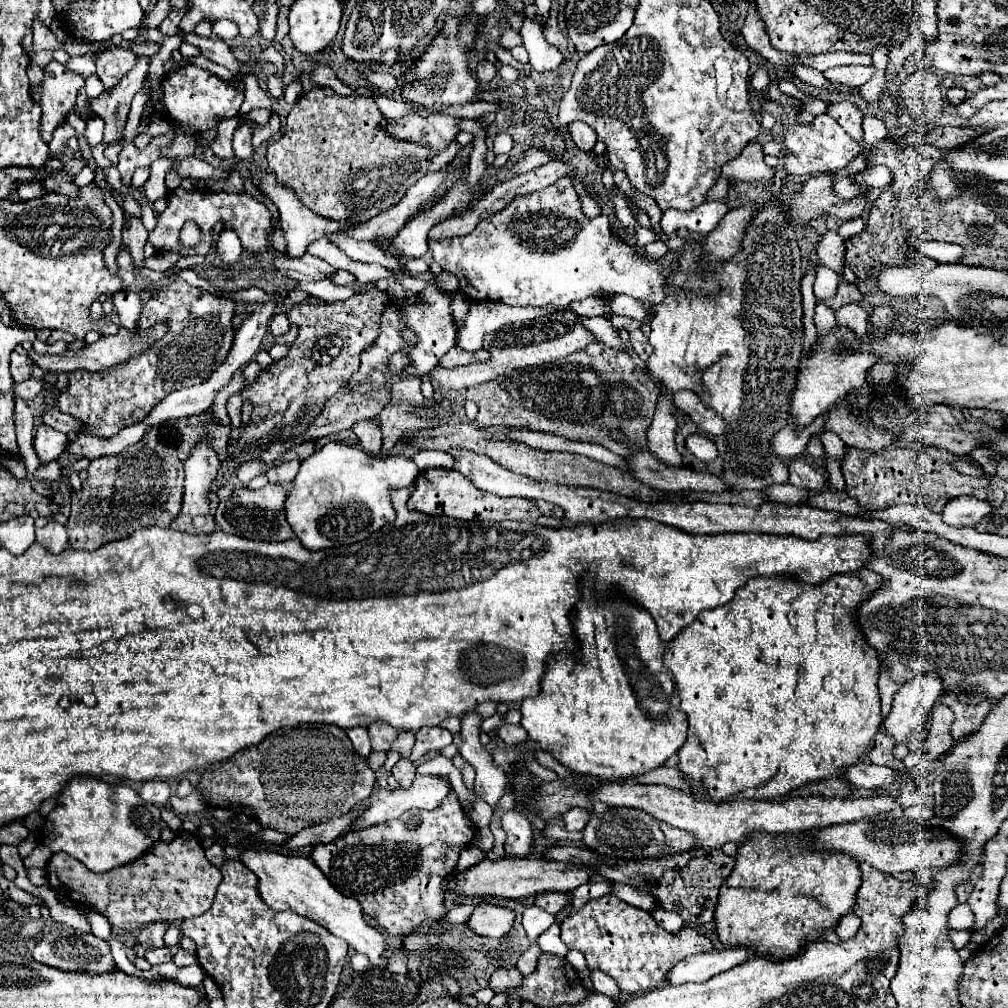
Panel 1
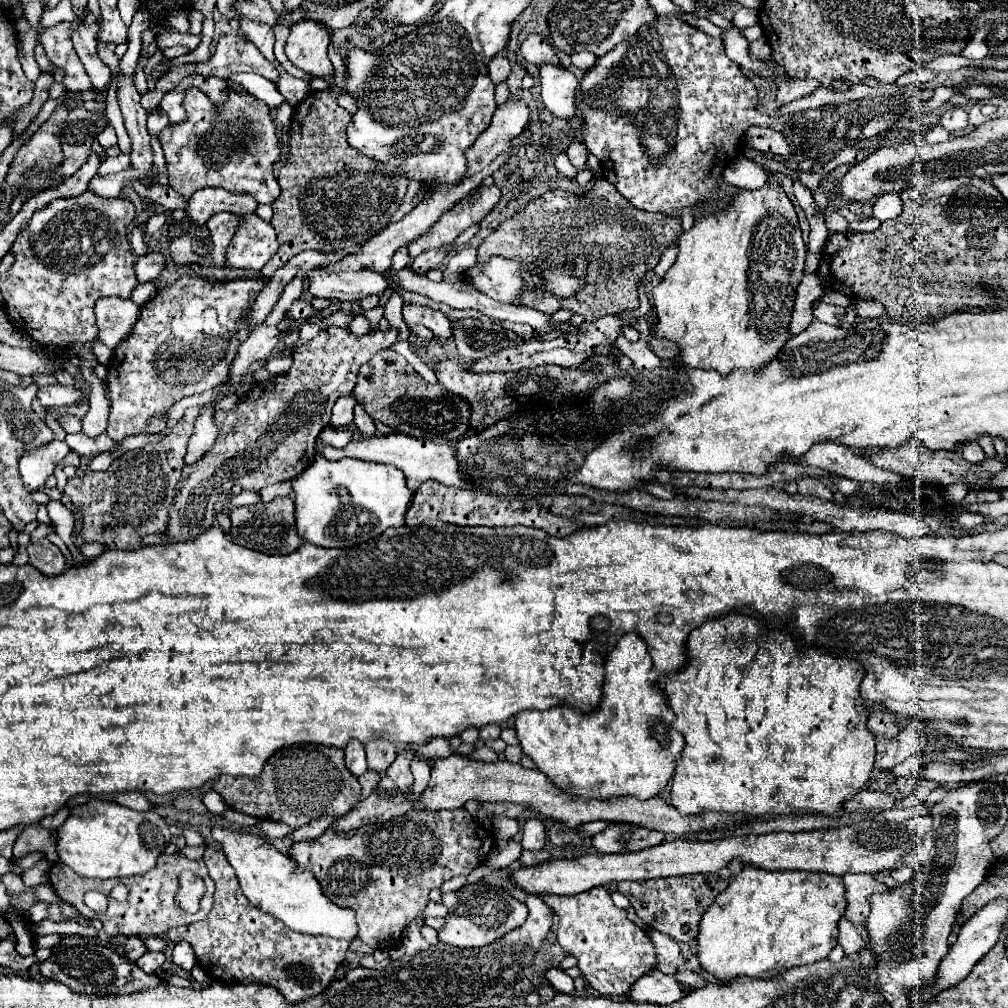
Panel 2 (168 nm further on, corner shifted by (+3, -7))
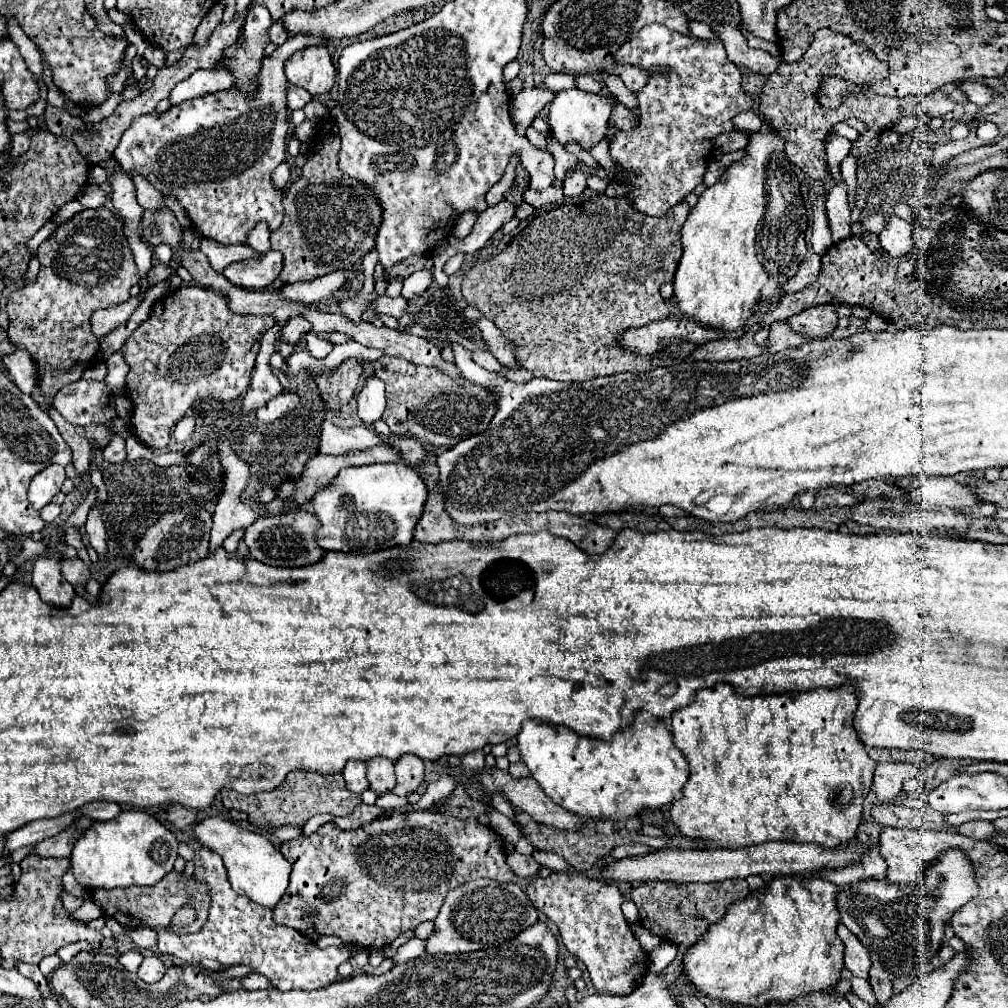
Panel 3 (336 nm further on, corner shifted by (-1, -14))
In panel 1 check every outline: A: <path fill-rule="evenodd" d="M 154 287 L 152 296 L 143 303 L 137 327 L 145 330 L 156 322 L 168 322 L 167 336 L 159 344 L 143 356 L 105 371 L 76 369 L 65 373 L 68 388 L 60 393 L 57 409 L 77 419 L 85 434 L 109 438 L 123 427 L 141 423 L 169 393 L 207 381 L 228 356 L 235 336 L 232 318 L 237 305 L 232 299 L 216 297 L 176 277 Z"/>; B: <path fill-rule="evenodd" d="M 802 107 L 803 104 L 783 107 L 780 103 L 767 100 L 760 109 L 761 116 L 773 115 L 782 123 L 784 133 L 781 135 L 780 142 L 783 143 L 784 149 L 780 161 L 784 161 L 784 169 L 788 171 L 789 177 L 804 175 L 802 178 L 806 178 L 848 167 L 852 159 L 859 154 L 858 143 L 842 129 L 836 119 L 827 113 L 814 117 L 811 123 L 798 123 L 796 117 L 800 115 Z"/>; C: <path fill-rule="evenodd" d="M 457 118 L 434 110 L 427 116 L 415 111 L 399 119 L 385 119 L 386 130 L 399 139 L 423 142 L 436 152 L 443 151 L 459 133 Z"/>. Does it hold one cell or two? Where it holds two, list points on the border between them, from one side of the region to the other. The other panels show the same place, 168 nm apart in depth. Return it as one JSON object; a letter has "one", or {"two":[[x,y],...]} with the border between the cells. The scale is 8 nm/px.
{"A":"one","B":"one","C":"one"}

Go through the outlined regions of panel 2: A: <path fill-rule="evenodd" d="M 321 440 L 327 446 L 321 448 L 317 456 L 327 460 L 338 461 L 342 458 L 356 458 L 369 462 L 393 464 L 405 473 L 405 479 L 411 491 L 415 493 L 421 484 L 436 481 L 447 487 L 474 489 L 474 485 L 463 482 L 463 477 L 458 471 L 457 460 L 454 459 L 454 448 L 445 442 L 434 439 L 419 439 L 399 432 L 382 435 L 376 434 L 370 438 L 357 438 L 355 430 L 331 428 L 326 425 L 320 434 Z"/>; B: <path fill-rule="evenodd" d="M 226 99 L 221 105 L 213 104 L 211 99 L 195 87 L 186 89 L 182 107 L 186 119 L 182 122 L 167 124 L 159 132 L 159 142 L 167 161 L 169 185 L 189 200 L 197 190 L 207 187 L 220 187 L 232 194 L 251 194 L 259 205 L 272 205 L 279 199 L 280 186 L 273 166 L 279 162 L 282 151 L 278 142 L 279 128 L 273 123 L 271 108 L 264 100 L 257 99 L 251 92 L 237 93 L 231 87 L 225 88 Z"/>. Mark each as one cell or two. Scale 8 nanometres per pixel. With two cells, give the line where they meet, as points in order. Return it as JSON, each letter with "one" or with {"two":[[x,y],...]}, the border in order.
{"A":{"two":[[355,437],[344,447],[338,448],[327,445]]},"B":"one"}

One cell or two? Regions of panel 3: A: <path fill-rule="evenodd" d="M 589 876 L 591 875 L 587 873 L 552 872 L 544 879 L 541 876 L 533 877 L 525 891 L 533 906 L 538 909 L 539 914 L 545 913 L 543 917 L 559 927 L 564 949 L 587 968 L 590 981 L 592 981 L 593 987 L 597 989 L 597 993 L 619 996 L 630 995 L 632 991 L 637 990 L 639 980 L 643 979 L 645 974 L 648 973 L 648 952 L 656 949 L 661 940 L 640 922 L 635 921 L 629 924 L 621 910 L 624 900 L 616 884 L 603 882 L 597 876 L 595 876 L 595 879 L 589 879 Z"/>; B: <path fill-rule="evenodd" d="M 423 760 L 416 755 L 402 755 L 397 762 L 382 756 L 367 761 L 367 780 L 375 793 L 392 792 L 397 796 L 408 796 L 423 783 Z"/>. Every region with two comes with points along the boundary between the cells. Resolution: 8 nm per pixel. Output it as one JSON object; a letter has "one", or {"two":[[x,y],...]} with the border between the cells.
{"A":{"two":[[630,924],[629,926],[638,943],[647,952]]},"B":{"two":[[395,762],[393,766],[395,783],[392,791]]}}

